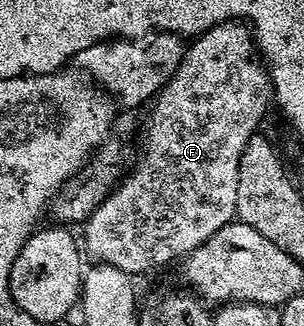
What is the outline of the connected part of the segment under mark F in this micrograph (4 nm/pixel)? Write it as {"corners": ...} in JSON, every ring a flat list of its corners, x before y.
{"corners":[[225,21,220,25,214,25,206,33,200,33,193,38,192,44,187,48,178,70,168,79,168,83,158,92,152,104,149,106,150,114,144,117,144,131,146,127,146,154,138,161,138,166,134,170,127,172,104,199,102,203,84,222,84,230,80,233,80,241,84,246,84,253,87,258,91,257,91,262,99,265,111,265,120,271,131,275,146,273,149,269,158,269,161,265,166,265,169,261,177,262,179,259,192,252,196,247,200,247,220,227,229,225,236,217,236,179,240,179,240,155,244,155,244,147,248,139,259,132,258,124,262,121,262,116,266,113,266,108,272,105,272,86,270,75,266,71,265,64,260,60,254,44,253,32,245,24,236,21]]}

